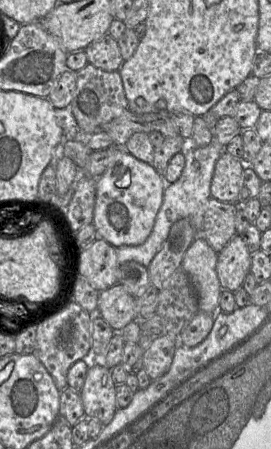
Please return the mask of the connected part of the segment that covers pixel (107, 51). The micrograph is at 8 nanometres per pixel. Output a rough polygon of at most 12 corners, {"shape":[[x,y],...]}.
{"shape":[[109,34],[84,50],[89,64],[107,72],[124,62]]}

